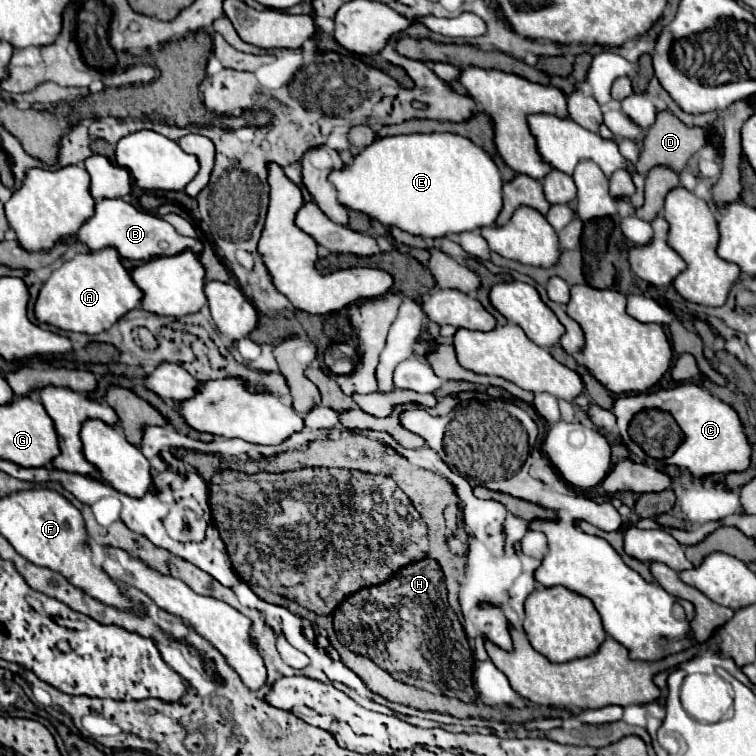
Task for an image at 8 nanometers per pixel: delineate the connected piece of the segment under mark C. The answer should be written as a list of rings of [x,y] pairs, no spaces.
[[[684,382],[673,388],[658,389],[657,392],[615,399],[612,412],[616,416],[619,435],[630,453],[635,457],[638,456],[641,461],[646,461],[648,456],[630,438],[628,424],[630,424],[632,416],[636,412],[640,412],[640,408],[644,408],[642,402],[656,402],[656,408],[660,408],[660,402],[662,402],[662,408],[668,408],[668,412],[672,412],[672,416],[676,416],[676,422],[680,424],[680,428],[684,428],[684,436],[688,436],[688,440],[684,440],[671,457],[663,459],[664,465],[675,465],[681,469],[690,470],[698,478],[708,476],[708,474],[722,474],[722,472],[724,474],[742,472],[748,468],[750,444],[746,440],[738,414],[728,404],[724,404],[722,400],[712,396],[706,388],[692,384],[692,382]]]

